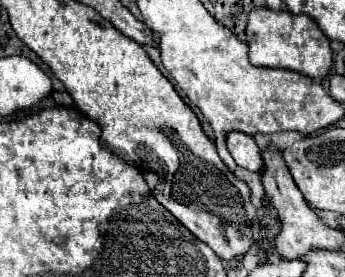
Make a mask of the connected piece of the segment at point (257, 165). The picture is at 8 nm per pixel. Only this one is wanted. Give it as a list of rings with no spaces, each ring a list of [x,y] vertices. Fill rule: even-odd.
[[[230,132],[228,150],[240,168],[246,168],[246,170],[262,176],[262,168],[264,168],[262,150],[258,148],[258,144],[252,136],[242,134],[242,132]]]

